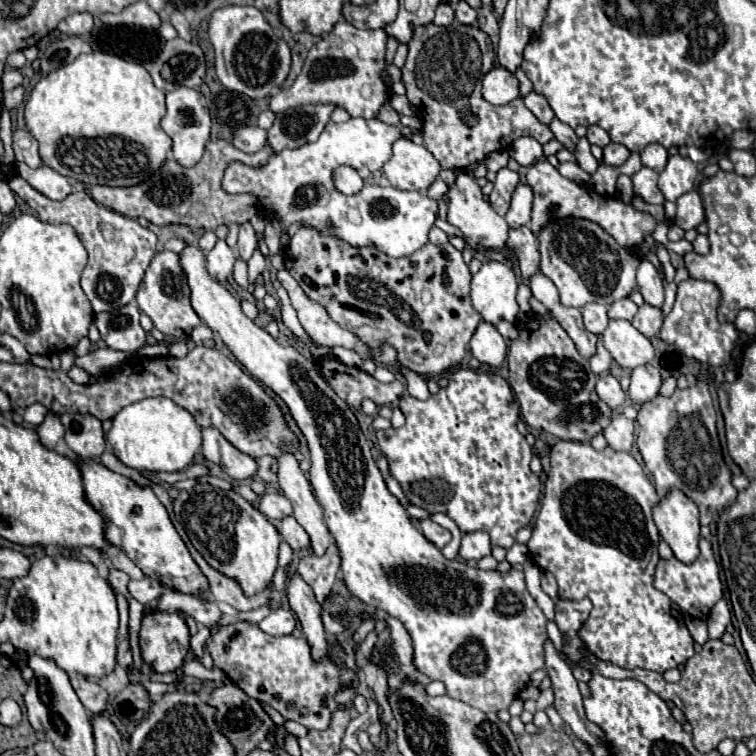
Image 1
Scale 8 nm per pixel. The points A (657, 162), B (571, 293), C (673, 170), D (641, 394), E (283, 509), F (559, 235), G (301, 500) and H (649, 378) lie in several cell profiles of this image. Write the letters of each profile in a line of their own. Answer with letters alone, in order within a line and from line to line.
A
B F
C
D H
E
G

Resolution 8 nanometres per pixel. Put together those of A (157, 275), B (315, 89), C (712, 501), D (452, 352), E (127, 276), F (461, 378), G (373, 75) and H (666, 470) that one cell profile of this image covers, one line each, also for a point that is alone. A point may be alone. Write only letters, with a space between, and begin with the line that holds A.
A
B G
C H
D
E
F

